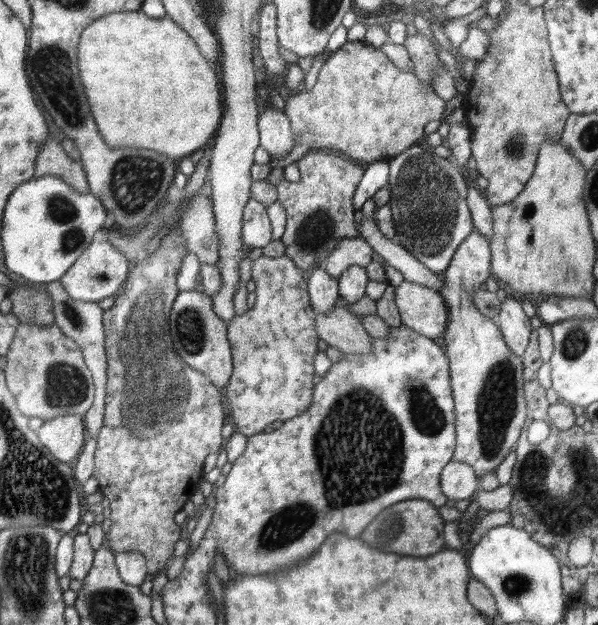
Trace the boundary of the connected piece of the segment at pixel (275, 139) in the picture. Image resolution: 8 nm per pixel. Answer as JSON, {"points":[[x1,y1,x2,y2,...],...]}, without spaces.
{"points":[[267,109,258,115,260,146,276,160,286,159,295,147,294,133,285,112]]}

